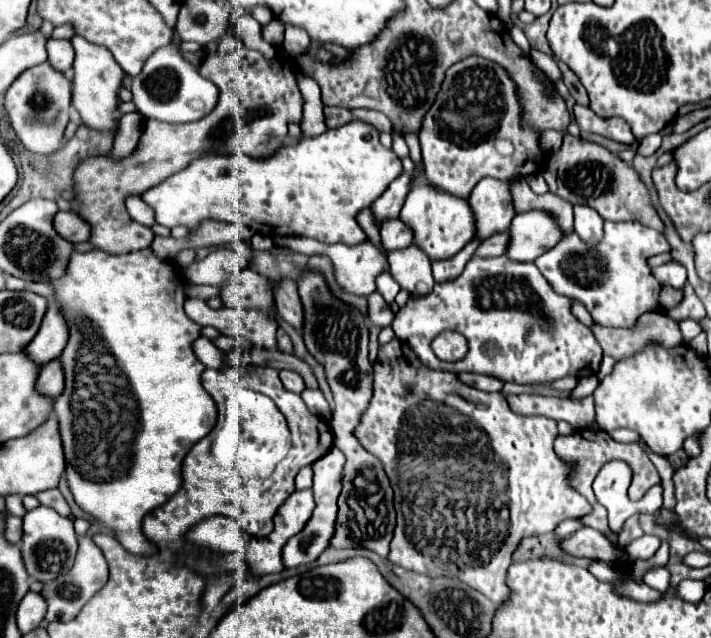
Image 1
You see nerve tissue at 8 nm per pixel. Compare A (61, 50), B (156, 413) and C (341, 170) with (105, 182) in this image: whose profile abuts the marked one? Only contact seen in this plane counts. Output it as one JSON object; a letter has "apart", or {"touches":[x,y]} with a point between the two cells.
{"A":"apart","B":{"touches":[121,253]},"C":{"touches":[257,157]}}

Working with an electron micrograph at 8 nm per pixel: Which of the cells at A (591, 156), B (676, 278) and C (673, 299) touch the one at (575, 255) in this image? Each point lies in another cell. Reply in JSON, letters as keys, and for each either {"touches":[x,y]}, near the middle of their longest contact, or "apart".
{"A":{"touches":[636,221]},"B":{"touches":[656,277]},"C":{"touches":[659,299]}}

